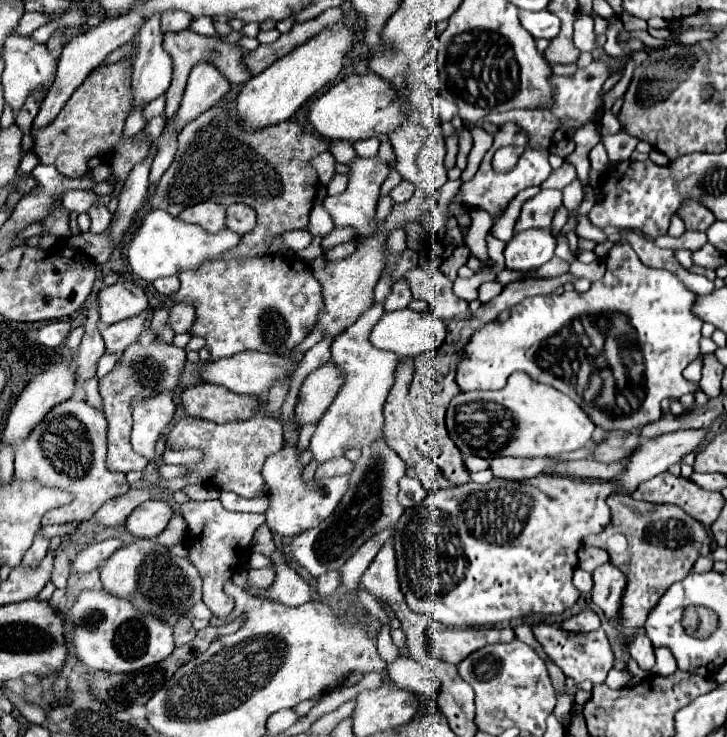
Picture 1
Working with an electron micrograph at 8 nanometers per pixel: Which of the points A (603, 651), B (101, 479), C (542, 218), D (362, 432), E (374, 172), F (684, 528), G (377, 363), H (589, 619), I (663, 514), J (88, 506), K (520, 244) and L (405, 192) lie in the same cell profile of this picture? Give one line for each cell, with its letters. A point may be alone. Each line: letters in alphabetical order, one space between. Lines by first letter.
A
B J
C
D G
E
F I
H
K
L

